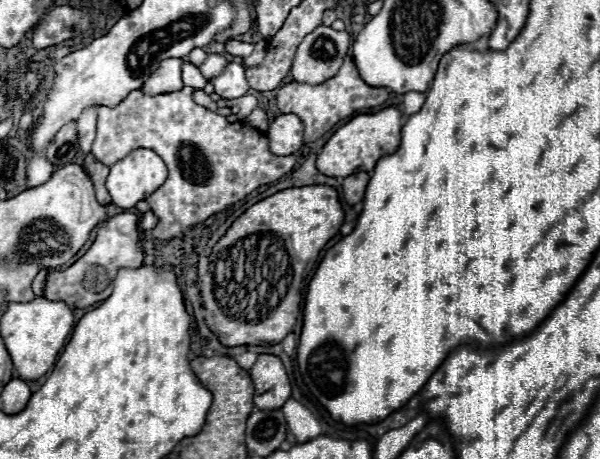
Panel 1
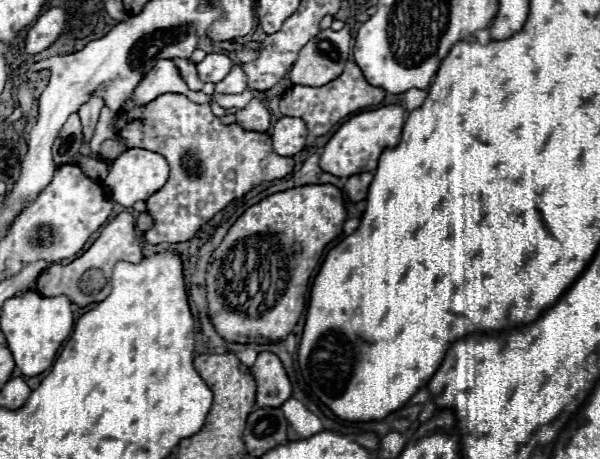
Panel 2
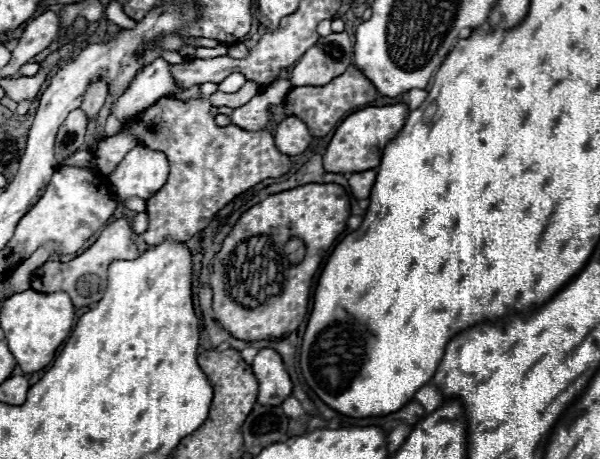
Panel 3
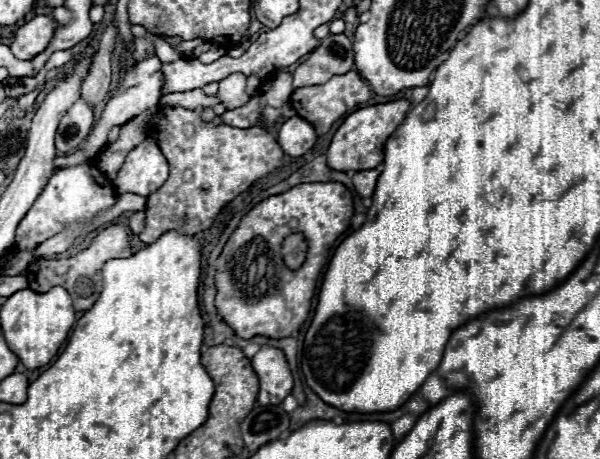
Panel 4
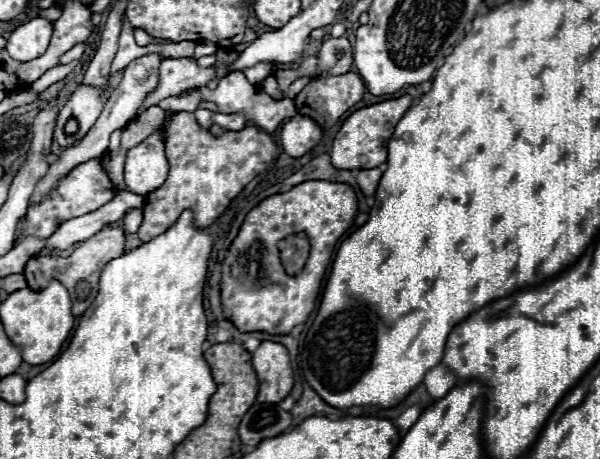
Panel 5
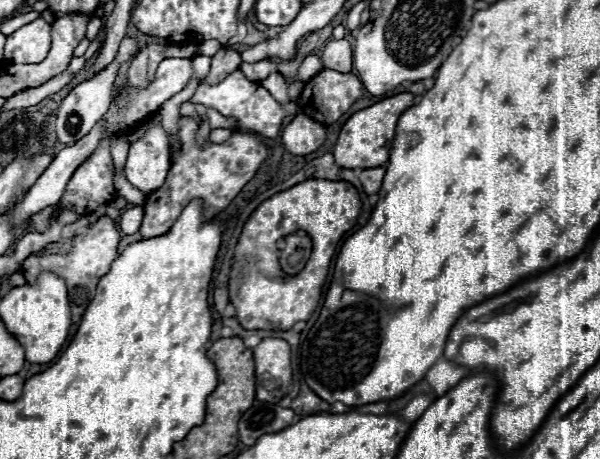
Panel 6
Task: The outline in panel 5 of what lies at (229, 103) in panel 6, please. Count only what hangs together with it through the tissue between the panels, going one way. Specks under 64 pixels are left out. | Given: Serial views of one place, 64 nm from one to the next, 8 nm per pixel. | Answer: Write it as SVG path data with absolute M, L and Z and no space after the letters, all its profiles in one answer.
M230 72L228 76L224 76L216 90L208 90L206 86L202 86L202 88L198 88L198 92L200 92L204 102L216 104L222 114L238 114L240 112L240 114L244 114L248 126L256 126L256 128L260 128L260 130L264 130L268 134L274 134L276 128L282 124L282 120L296 116L296 106L294 106L292 100L284 100L284 102L274 100L260 86L252 86L244 78L242 72Z

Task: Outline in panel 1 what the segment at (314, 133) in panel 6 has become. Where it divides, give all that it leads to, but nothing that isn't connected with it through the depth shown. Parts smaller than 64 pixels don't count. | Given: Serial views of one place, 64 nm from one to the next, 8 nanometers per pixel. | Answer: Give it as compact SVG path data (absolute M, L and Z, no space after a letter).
M282 114L270 124L266 136L276 156L290 156L304 144L304 124L294 114Z

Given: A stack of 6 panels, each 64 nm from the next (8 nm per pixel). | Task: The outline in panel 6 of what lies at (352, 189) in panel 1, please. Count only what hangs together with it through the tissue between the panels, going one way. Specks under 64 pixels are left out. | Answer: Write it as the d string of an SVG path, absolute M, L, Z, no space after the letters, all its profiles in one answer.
M384 166L362 170L362 174L360 174L360 182L362 182L366 194L376 194L376 192L380 190L380 186L382 186L382 178L384 178L384 172L386 172Z

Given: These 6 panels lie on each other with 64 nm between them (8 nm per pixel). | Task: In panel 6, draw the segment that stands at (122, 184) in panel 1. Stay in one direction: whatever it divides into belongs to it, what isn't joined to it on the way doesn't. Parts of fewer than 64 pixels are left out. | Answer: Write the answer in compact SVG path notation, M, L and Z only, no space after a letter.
M154 122L142 138L130 144L126 160L126 180L144 194L158 190L170 170L170 142L160 122Z

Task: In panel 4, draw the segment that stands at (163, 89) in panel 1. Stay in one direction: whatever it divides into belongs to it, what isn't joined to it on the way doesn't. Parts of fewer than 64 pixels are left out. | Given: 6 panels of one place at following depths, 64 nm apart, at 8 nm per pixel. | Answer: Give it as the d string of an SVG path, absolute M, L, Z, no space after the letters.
M150 56L150 58L144 58L132 66L128 66L120 86L116 88L114 96L108 100L106 108L102 110L102 116L100 120L94 124L92 132L88 134L86 138L86 144L84 148L80 148L84 152L84 156L88 160L96 158L102 148L108 144L108 130L114 128L114 126L122 126L126 122L130 122L134 116L138 116L138 112L144 112L146 108L158 104L158 100L162 98L162 86L164 86L164 74L162 74L162 62L156 58L156 56Z

